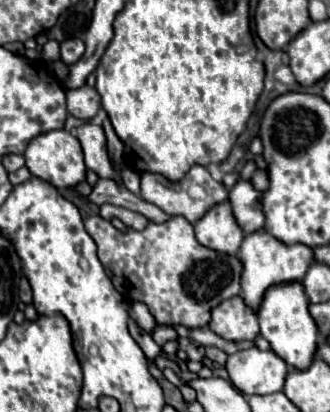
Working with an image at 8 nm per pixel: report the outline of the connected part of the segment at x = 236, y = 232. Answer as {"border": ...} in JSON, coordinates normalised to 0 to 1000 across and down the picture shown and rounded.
{"border":[[[694,490],[645,500],[585,553],[597,587],[682,617],[718,617],[742,573],[706,529]]]}

